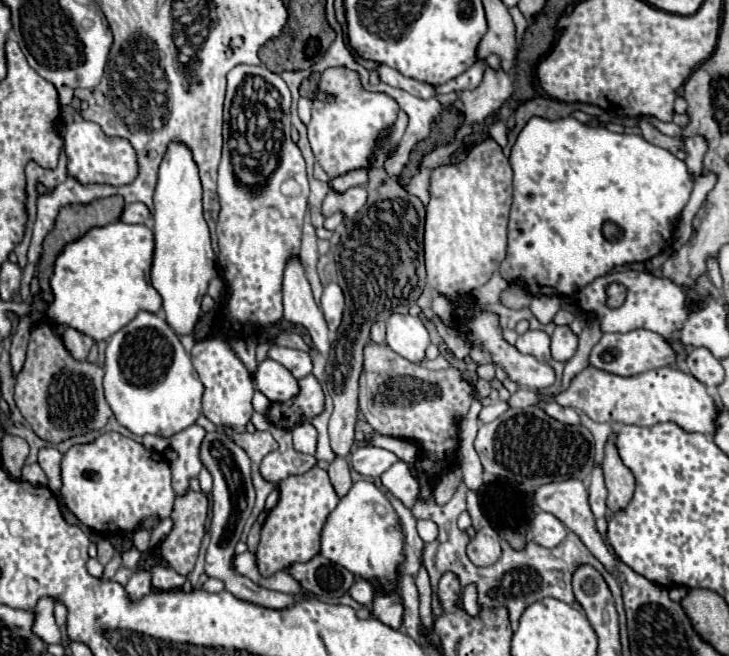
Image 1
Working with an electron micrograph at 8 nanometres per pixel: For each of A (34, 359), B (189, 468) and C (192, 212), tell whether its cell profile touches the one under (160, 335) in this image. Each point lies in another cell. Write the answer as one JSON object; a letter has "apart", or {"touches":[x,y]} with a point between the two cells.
{"A":{"touches":[104,393]},"B":{"touches":[167,437]},"C":{"touches":[169,326]}}

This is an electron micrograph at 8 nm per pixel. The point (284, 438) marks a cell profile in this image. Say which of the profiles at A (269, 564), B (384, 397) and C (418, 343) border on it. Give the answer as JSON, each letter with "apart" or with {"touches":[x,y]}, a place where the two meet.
{"A":{"touches":[295,474]},"B":"apart","C":"apart"}

